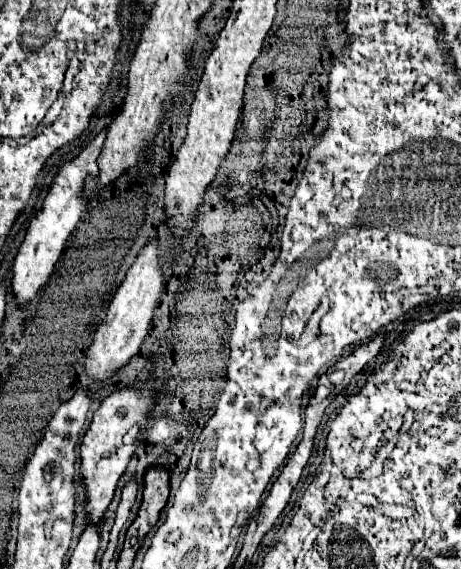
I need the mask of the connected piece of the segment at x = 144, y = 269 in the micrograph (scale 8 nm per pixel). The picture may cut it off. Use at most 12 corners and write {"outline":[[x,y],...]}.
{"outline":[[159,236],[141,248],[87,350],[97,382],[139,352],[163,292]]}

